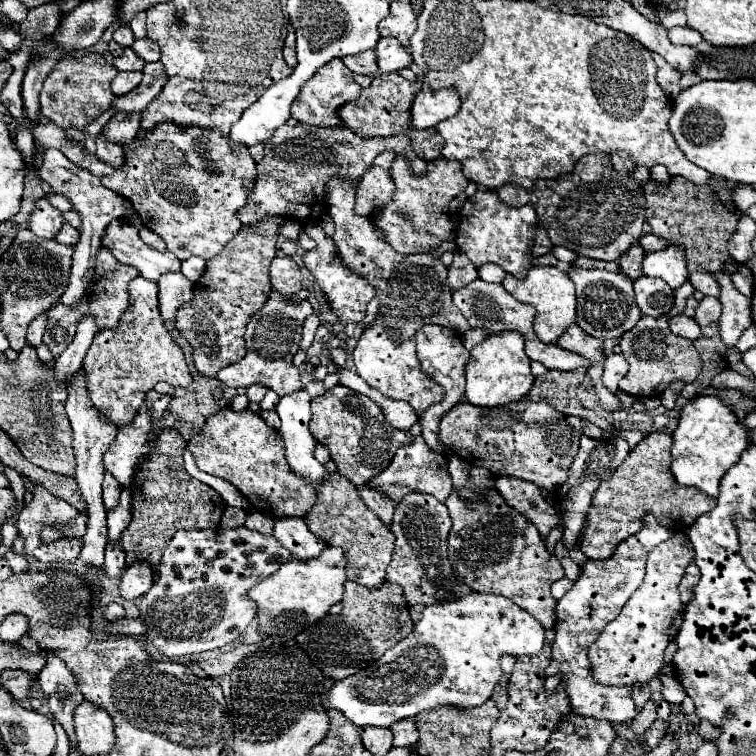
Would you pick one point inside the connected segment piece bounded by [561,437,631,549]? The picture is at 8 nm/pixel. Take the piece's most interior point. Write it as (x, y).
(596, 461)

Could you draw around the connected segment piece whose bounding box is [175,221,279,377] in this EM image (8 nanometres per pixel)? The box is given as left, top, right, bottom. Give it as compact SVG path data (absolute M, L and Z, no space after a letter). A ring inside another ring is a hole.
M279 221L261 223L255 231L239 231L225 249L207 261L203 277L195 283L193 301L179 307L175 323L193 347L195 367L201 375L217 377L217 373L243 359L245 325L269 297L269 265L277 253Z

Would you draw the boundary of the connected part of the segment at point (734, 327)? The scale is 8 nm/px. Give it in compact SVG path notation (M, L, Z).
M717 275L717 281L721 285L721 295L719 301L723 303L723 313L719 317L719 333L721 333L721 341L725 343L725 347L733 353L737 351L737 341L741 337L741 333L753 325L751 321L751 299L745 297L743 293L737 291L737 287L733 285L733 281L727 275Z

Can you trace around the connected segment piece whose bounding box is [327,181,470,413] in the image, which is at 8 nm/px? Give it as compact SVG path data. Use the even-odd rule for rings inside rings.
M333 181L329 185L329 213L333 217L335 223L335 235L333 241L341 253L343 265L347 265L347 269L351 269L353 273L357 273L359 277L363 277L367 283L371 283L377 289L377 299L381 301L377 319L365 327L363 335L359 337L351 357L355 361L357 373L375 389L379 389L385 397L389 399L399 399L399 401L407 401L417 413L423 413L425 409L429 409L431 405L437 405L443 401L443 387L435 381L431 381L421 369L419 369L419 361L415 357L415 333L419 327L425 324L436 324L453 329L454 331L462 331L465 334L469 329L469 324L459 309L453 305L451 301L451 293L447 289L447 267L431 257L431 255L401 255L397 253L383 237L383 233L373 225L371 219L367 217L359 217L353 207L355 207L355 185L349 181Z

